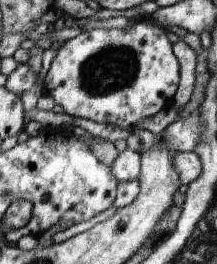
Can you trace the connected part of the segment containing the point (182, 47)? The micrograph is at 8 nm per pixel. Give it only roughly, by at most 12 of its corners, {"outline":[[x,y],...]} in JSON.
{"outline":[[183,40],[173,44],[180,84],[173,103],[183,108],[196,84],[196,53]]}

